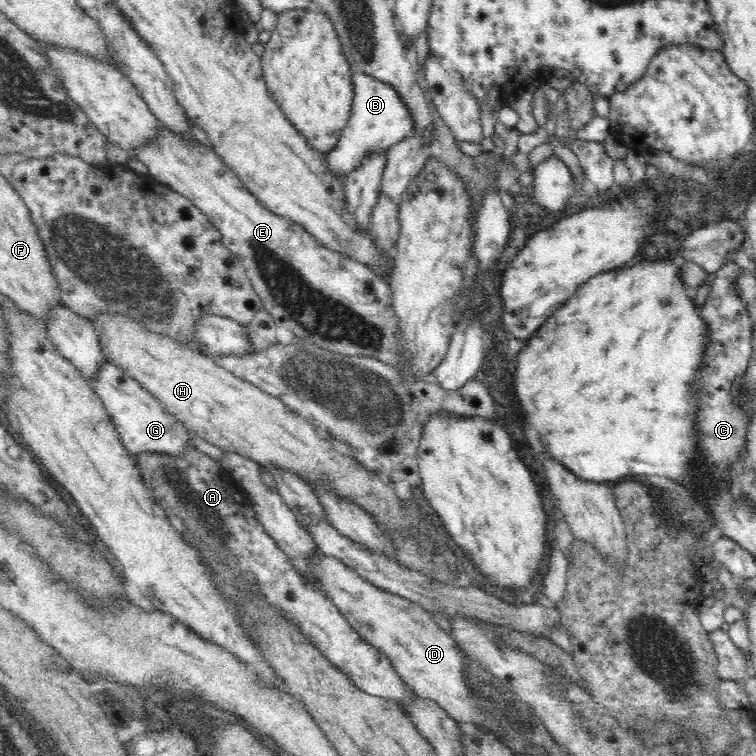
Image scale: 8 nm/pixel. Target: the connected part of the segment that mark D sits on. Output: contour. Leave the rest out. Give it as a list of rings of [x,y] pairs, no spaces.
[[[321,556],[318,573],[321,574],[324,590],[345,614],[346,621],[366,642],[390,656],[402,677],[414,687],[419,697],[438,701],[448,711],[448,715],[461,724],[479,722],[481,714],[468,698],[461,679],[462,651],[458,649],[453,635],[440,629],[434,622],[432,613],[380,589],[332,556]]]

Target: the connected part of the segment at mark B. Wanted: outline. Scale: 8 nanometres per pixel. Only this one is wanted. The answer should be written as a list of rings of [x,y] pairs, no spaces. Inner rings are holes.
[[[351,62],[354,67],[354,81],[356,81],[356,94],[349,125],[342,132],[342,139],[332,152],[328,153],[330,165],[338,173],[345,174],[354,168],[359,158],[366,151],[374,149],[389,149],[392,145],[402,142],[413,130],[416,130],[416,117],[414,111],[406,103],[402,91],[389,82],[378,80],[362,72],[360,65]]]

